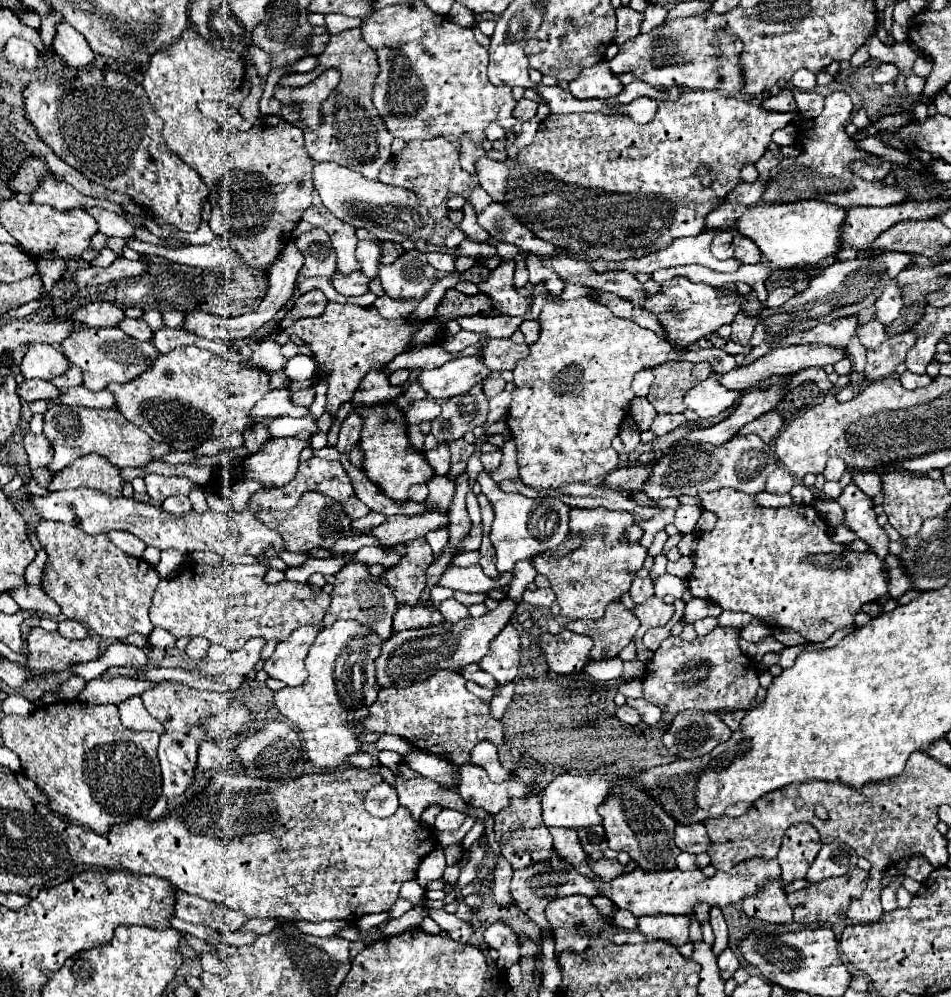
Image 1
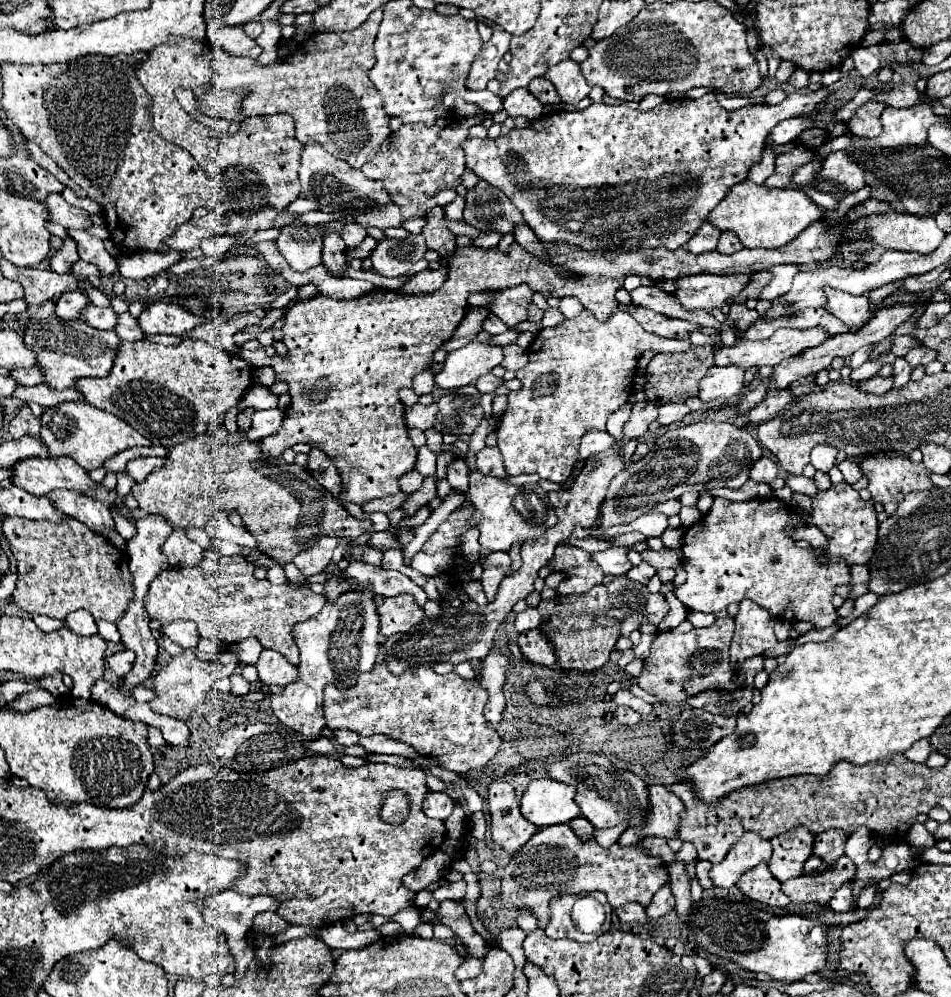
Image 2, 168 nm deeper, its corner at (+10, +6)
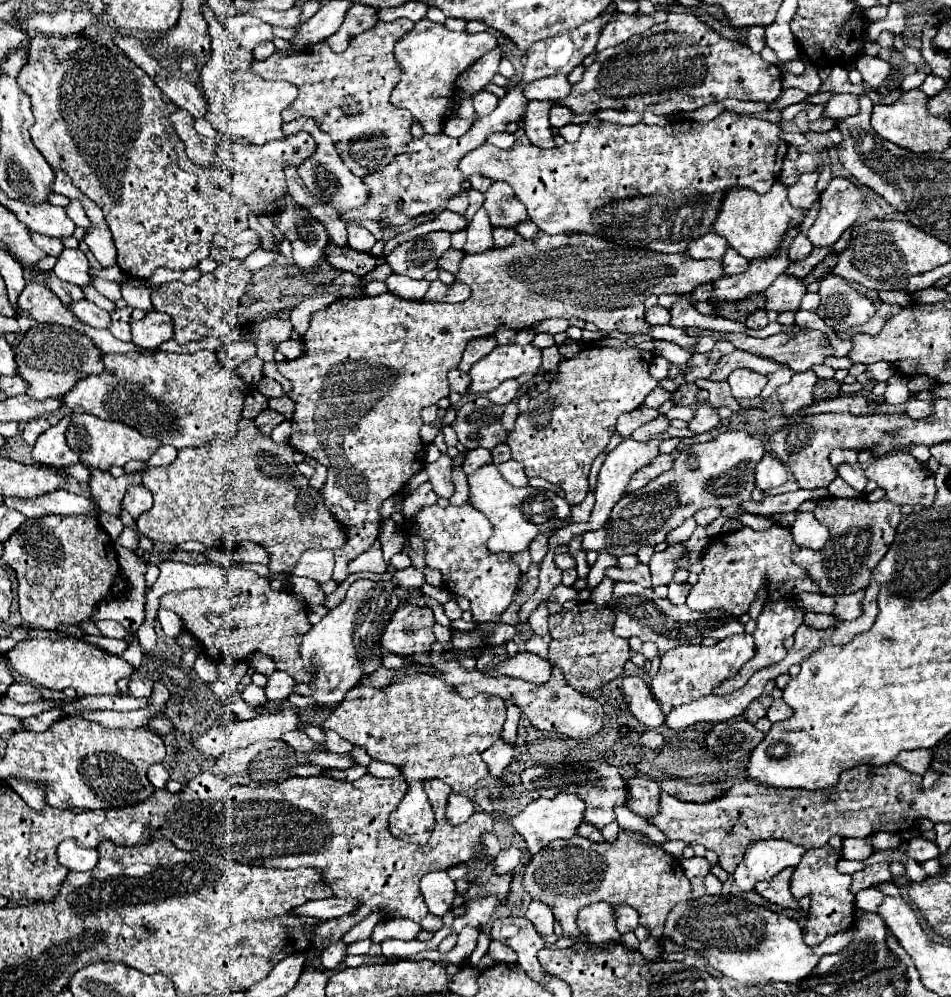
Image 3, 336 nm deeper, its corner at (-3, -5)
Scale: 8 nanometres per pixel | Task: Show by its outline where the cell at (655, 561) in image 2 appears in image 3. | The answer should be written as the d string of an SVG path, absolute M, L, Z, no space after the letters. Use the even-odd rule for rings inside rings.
M638 564L636 568L622 570L622 572L618 572L618 568L612 568L612 570L606 572L606 576L610 576L614 582L626 580L626 582L636 582L640 586L652 586L650 584L650 568L648 568L648 564Z

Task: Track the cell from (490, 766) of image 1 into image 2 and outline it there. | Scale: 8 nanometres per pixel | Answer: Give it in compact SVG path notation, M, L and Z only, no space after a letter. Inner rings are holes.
M493 781L489 785L487 803L491 811L493 841L507 853L515 853L533 837L533 833L537 833L537 829L519 813L519 803L509 783Z

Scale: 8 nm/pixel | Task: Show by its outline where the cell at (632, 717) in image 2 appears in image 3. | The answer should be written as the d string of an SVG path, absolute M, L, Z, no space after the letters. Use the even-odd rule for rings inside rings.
M644 730L642 734L640 734L640 740L638 740L642 746L648 746L648 748L658 748L664 740L662 740L662 736L656 732L656 730Z

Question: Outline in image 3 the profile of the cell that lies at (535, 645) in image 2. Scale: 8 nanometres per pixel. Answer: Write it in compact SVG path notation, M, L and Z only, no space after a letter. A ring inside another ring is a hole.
M520 652L514 658L508 658L506 662L498 664L498 672L502 676L512 676L512 678L534 682L534 684L544 684L552 676L552 666L548 660L540 658L538 654Z

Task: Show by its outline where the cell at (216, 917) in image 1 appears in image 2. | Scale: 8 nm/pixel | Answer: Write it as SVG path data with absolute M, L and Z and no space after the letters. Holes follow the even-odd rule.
M227 891L227 893L219 893L215 897L207 899L207 907L205 907L205 919L217 927L221 927L227 933L227 941L231 947L233 957L237 959L237 971L235 971L235 979L239 981L241 977L245 977L247 965L251 963L251 959L255 957L255 951L243 941L243 937L251 931L253 927L253 919L255 915L263 913L263 911L277 911L281 905L279 899L269 897L269 895L245 895L245 893L237 893L237 891Z

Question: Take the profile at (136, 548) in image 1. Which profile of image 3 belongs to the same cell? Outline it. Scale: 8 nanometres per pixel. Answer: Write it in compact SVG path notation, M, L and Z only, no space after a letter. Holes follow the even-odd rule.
M58 490L52 494L44 494L36 500L24 500L24 498L6 498L6 506L16 508L18 512L24 512L26 518L40 518L48 514L60 514L60 516L80 516L80 514L94 514L100 516L100 508L86 496L78 496L66 490Z

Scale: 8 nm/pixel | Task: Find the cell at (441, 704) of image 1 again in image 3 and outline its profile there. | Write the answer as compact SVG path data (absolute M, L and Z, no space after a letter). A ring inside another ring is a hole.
M400 676L388 688L372 688L360 684L346 692L344 700L330 712L324 722L326 730L338 732L344 740L366 748L374 760L390 762L402 768L402 776L410 782L410 790L390 814L390 832L398 840L410 844L426 844L435 826L429 799L422 790L424 778L444 780L452 790L464 794L478 780L490 776L482 752L490 748L502 734L506 706L496 696L462 698L436 676Z

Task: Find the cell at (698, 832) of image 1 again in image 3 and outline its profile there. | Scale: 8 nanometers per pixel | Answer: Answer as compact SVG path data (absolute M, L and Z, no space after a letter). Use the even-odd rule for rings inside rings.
M632 778L632 780L626 780L626 784L630 790L628 808L634 814L650 820L658 810L658 798L660 798L658 784L646 778Z

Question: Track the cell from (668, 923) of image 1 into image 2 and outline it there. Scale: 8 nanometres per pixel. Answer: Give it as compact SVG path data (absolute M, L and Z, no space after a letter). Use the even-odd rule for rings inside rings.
M627 903L615 909L619 921L623 923L647 923L649 919L645 917L645 907L639 903Z

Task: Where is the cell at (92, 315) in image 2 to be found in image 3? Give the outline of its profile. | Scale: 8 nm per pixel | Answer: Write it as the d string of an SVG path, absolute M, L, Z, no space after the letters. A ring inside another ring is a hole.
M80 300L80 302L74 302L70 306L70 310L88 326L92 328L108 328L108 324L112 324L112 318L106 310L98 308L96 304L88 302L88 300Z

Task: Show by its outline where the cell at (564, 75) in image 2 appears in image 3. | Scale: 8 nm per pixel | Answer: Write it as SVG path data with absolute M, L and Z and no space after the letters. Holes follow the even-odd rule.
M548 76L548 78L540 78L530 82L524 88L524 96L528 100L564 100L564 96L568 96L568 92L572 90L572 84L568 82L566 76Z

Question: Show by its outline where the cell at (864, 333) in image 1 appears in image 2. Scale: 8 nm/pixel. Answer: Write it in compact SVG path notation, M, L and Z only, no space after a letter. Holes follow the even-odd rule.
M831 287L825 289L825 295L827 295L827 303L823 309L839 317L845 325L859 329L865 323L867 313L869 313L869 295L855 297L855 295L849 295Z

